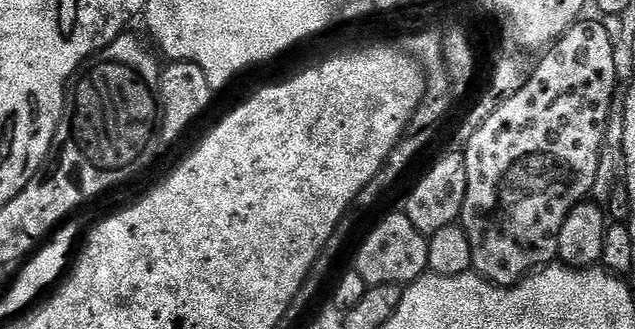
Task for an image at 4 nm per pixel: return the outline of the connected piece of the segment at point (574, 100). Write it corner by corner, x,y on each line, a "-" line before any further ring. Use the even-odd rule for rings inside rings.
579,19
570,25
564,35
559,36
553,44
541,53
542,61
533,66
530,77
522,90
517,91
503,101
502,105
476,132
464,147
466,169
468,170
468,194
464,198
464,206
460,217
460,226
466,232
470,243
470,262
477,275
486,277
492,284
509,286
530,275
531,272
549,266
558,260
558,239
560,226
564,226
564,218
575,206
583,203
591,195
593,183
596,182
596,168
599,165
600,144
603,141
605,124
608,122
612,105
613,90
617,84
616,65
613,61
615,46
602,25
601,19

